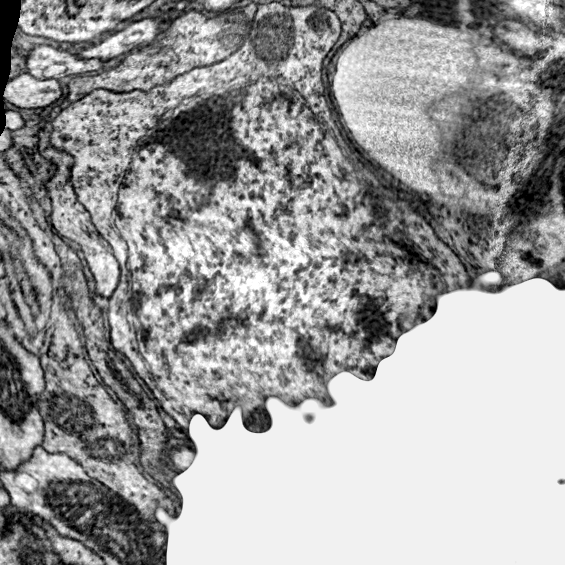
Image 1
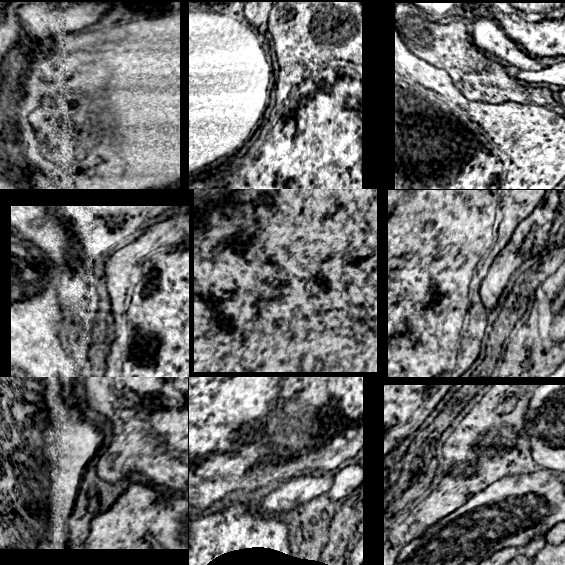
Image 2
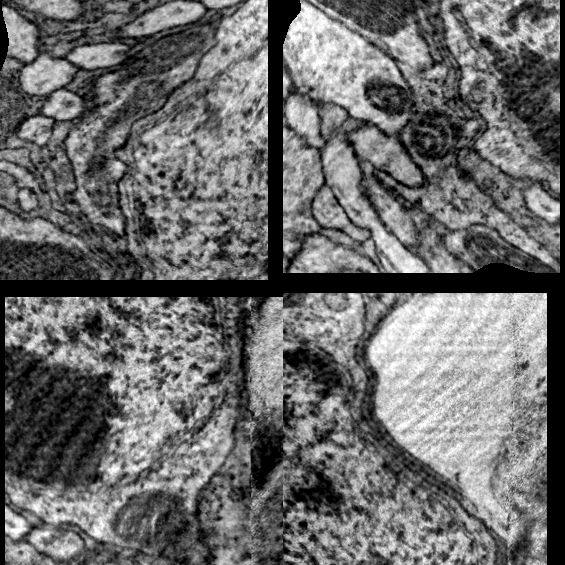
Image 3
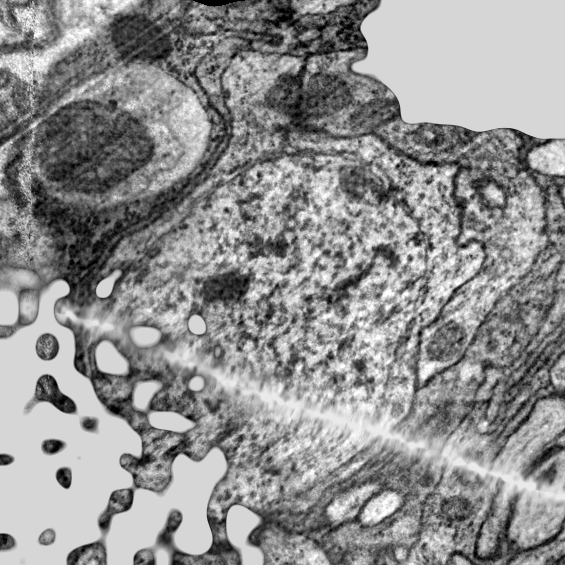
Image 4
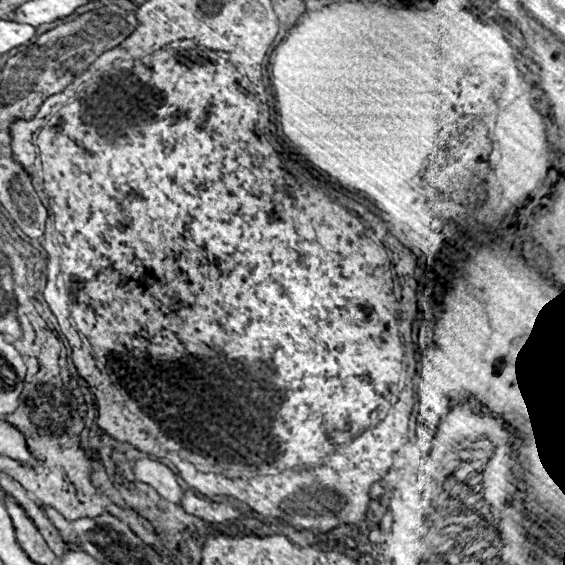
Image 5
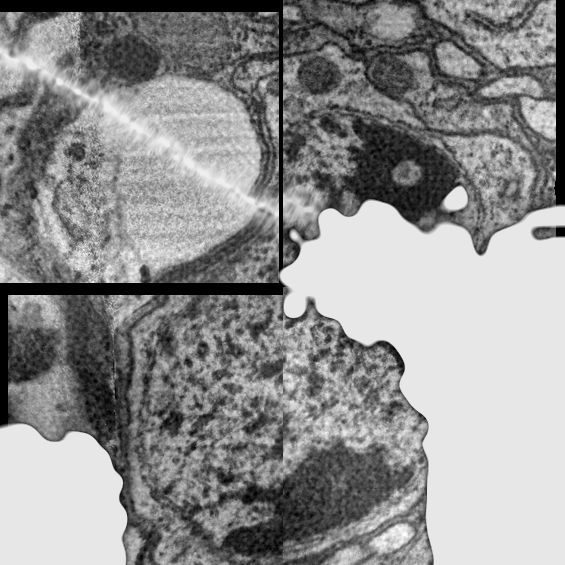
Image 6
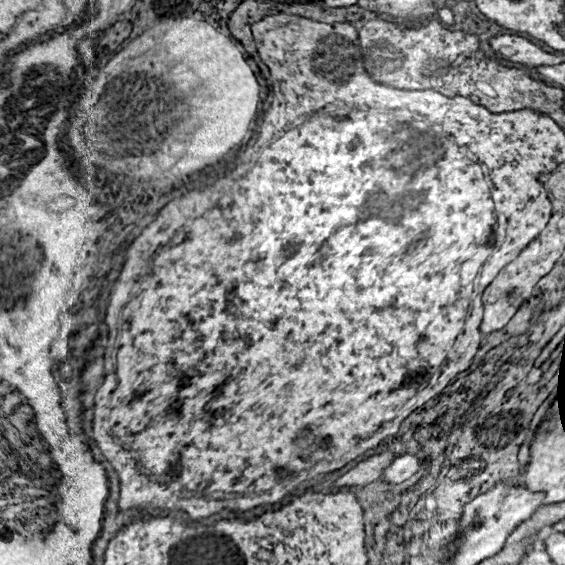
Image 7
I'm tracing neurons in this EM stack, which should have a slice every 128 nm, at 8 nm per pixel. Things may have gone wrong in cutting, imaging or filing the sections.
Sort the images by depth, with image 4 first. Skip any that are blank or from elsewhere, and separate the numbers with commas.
4, 7, 1, 2, 6, 5, 3

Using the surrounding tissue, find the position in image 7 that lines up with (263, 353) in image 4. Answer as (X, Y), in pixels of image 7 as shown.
(313, 318)

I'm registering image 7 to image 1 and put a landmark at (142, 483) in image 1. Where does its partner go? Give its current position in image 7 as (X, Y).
(433, 495)

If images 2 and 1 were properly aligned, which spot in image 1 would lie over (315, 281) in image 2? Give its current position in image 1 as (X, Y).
(283, 284)

